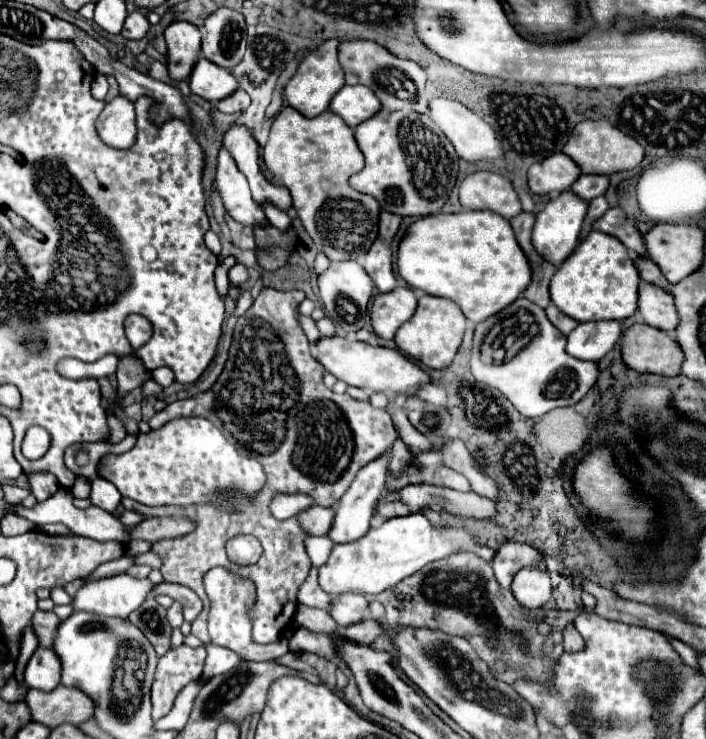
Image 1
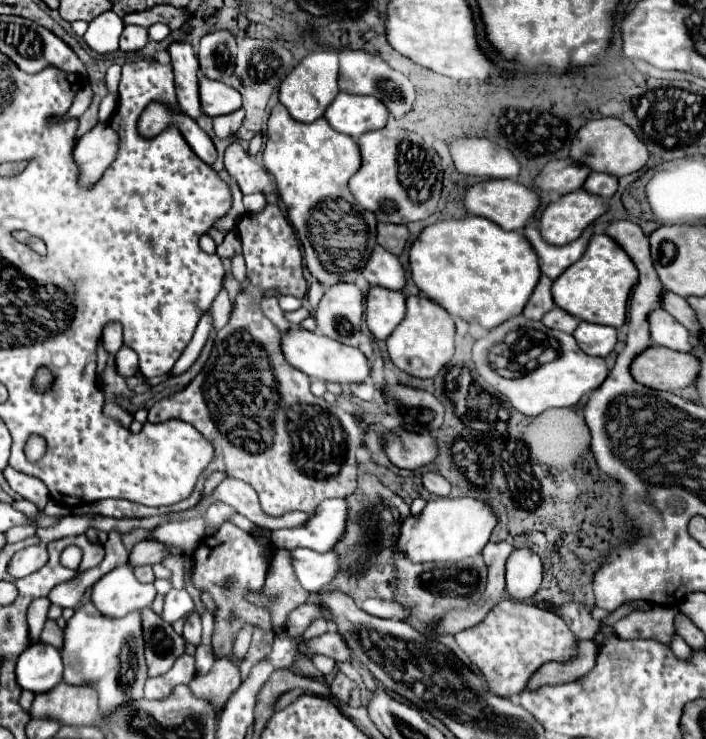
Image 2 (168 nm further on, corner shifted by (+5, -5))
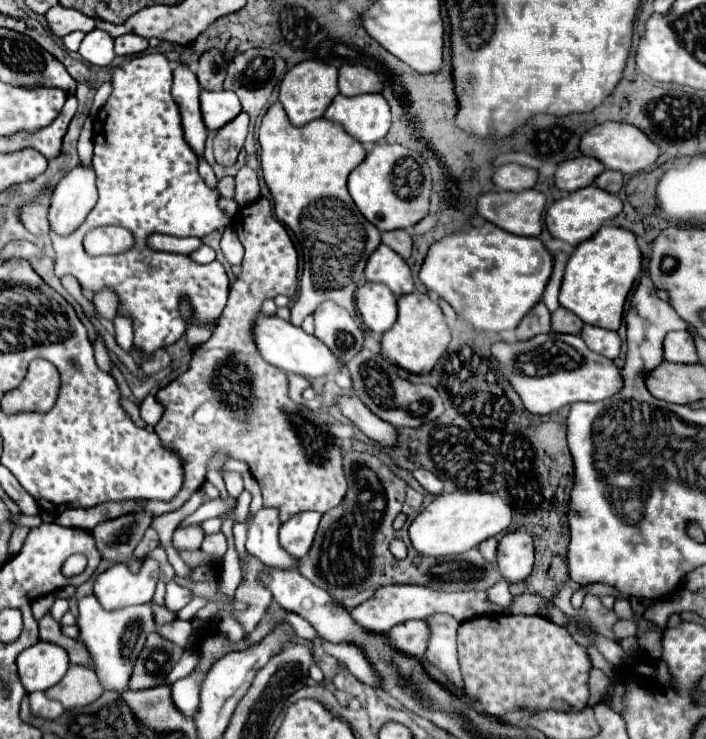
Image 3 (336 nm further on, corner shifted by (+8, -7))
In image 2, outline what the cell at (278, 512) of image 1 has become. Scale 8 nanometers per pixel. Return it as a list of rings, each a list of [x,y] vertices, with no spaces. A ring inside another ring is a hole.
[[[215,501],[215,503],[207,509],[207,513],[205,513],[205,521],[207,521],[207,525],[221,525],[221,523],[225,523],[233,513],[235,513],[235,511],[233,511],[231,507],[227,507],[227,505],[221,503],[221,501]]]

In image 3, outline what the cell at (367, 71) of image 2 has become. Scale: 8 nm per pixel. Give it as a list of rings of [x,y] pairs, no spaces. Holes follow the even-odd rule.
[[[344,65],[338,75],[338,89],[342,95],[362,95],[362,93],[382,93],[382,83],[376,71],[364,65]]]

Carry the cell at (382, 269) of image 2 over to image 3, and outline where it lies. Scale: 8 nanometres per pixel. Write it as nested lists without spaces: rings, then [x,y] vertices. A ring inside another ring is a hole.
[[[384,243],[370,255],[364,275],[366,281],[388,285],[394,295],[406,295],[414,291],[414,281],[408,263]]]

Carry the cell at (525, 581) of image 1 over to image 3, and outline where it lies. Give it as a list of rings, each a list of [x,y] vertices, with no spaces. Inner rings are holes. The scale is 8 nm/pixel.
[[[514,531],[510,535],[504,535],[504,539],[498,543],[498,557],[496,557],[498,569],[502,577],[516,585],[522,583],[534,567],[534,547],[532,537],[526,535],[526,531]]]

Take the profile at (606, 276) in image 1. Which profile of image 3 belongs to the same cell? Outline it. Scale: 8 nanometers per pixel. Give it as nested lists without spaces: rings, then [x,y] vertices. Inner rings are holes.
[[[600,227],[596,235],[580,243],[570,255],[560,287],[560,305],[588,325],[618,331],[626,295],[640,273],[640,261],[642,255],[634,233],[620,227]]]

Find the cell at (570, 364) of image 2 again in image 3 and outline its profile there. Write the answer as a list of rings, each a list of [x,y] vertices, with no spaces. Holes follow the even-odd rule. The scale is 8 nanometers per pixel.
[[[558,333],[558,339],[560,341],[570,341],[570,345],[584,357],[584,361],[582,361],[580,367],[576,367],[572,371],[558,371],[558,373],[546,375],[546,377],[526,377],[522,373],[514,373],[514,369],[512,369],[512,363],[516,359],[516,355],[524,351],[522,345],[534,345],[532,339],[530,341],[518,341],[518,343],[500,341],[500,343],[494,343],[490,347],[492,357],[498,361],[500,371],[504,373],[504,377],[508,379],[512,389],[520,395],[526,411],[530,411],[534,415],[550,415],[550,413],[558,411],[560,407],[576,403],[576,401],[602,401],[602,399],[608,399],[608,397],[612,397],[622,387],[622,377],[618,373],[618,367],[610,359],[590,351],[586,347],[586,343],[578,335]]]

